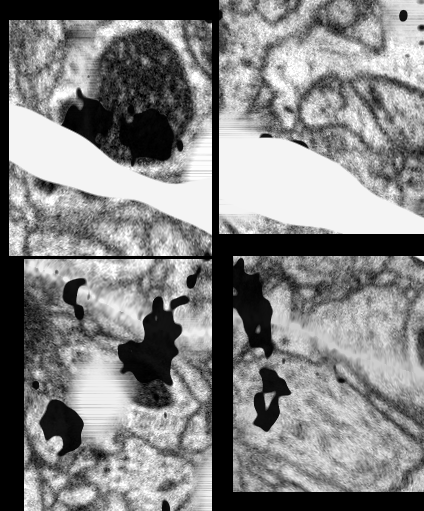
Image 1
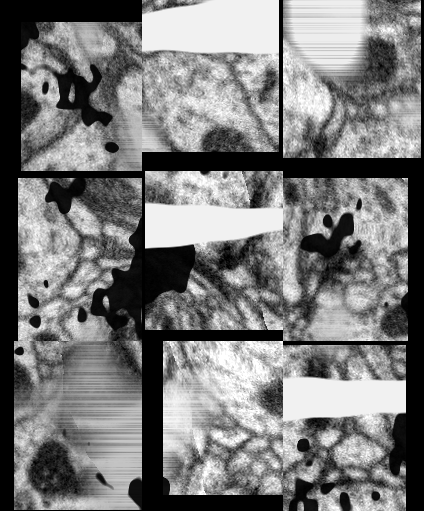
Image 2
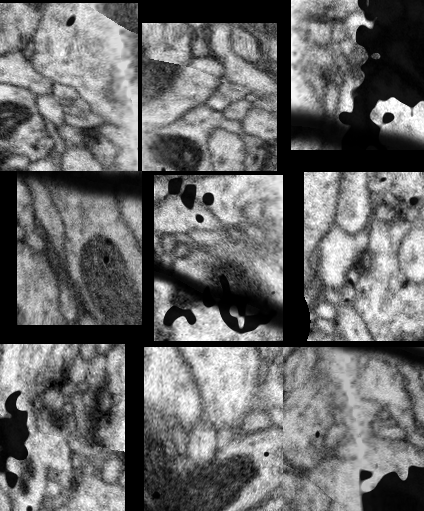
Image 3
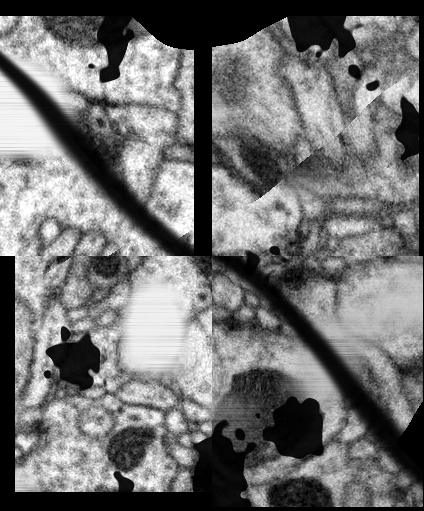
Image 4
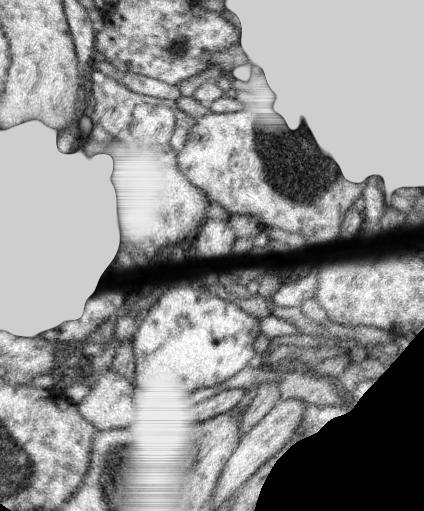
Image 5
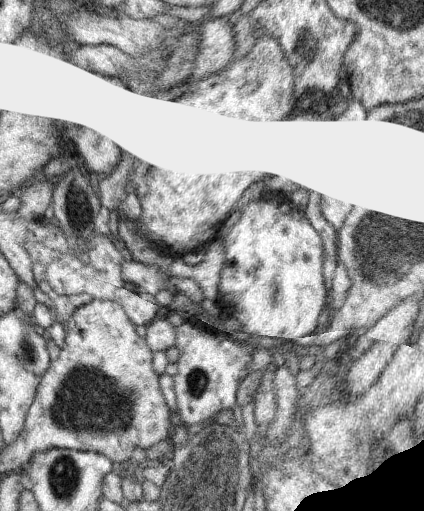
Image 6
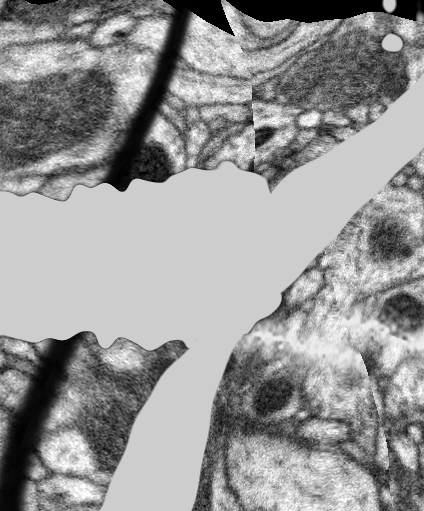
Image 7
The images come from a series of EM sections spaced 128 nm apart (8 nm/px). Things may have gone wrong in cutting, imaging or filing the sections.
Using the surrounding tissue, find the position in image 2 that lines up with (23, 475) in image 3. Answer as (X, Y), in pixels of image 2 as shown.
(172, 308)

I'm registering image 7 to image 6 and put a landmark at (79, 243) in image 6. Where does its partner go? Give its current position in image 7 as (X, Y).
(291, 379)

